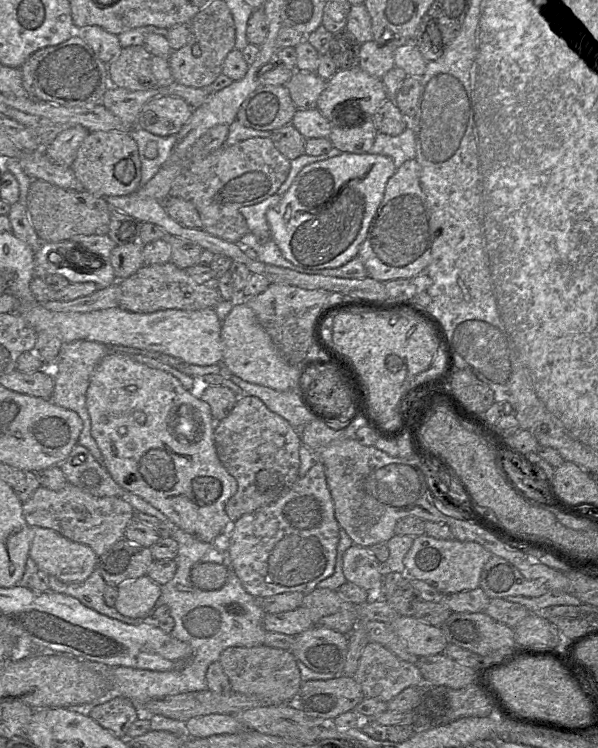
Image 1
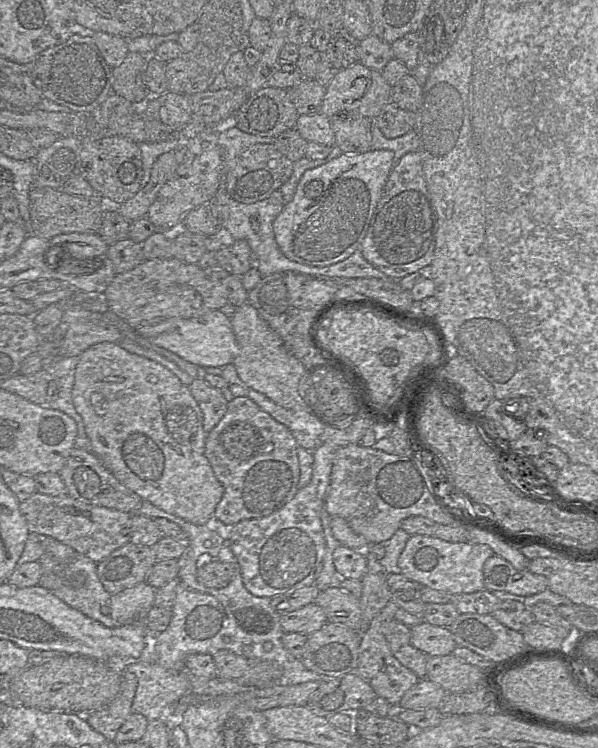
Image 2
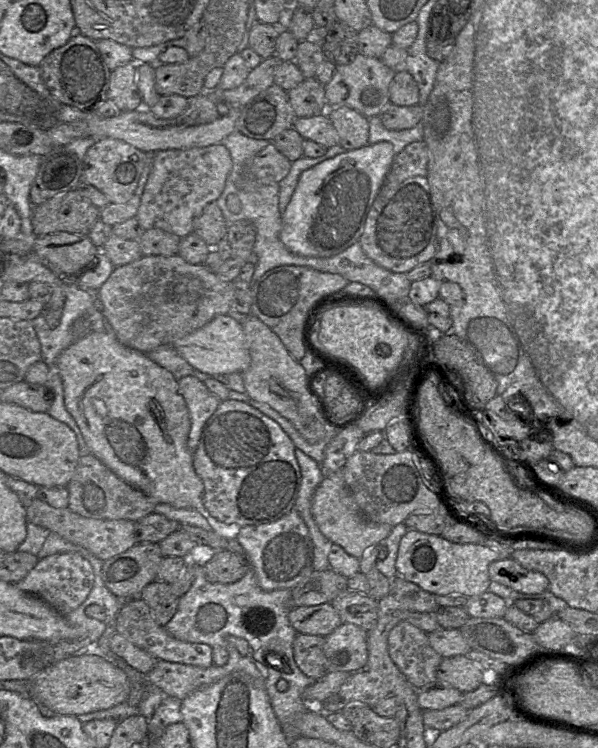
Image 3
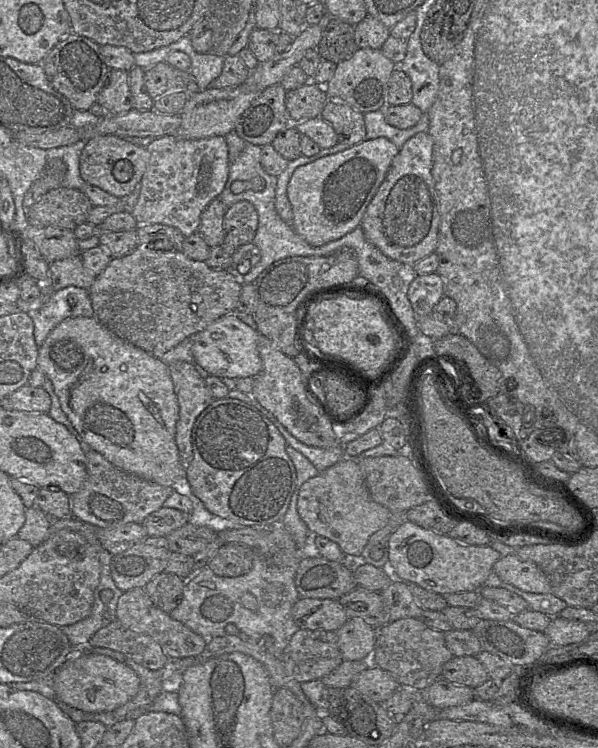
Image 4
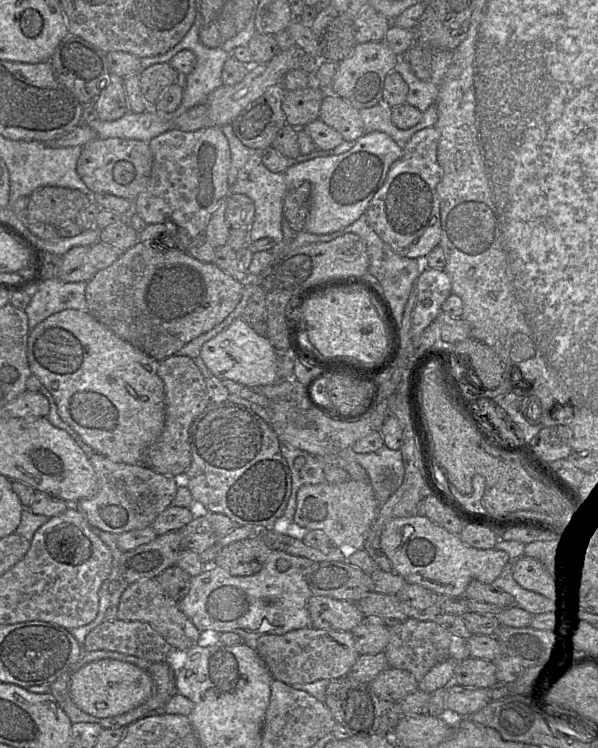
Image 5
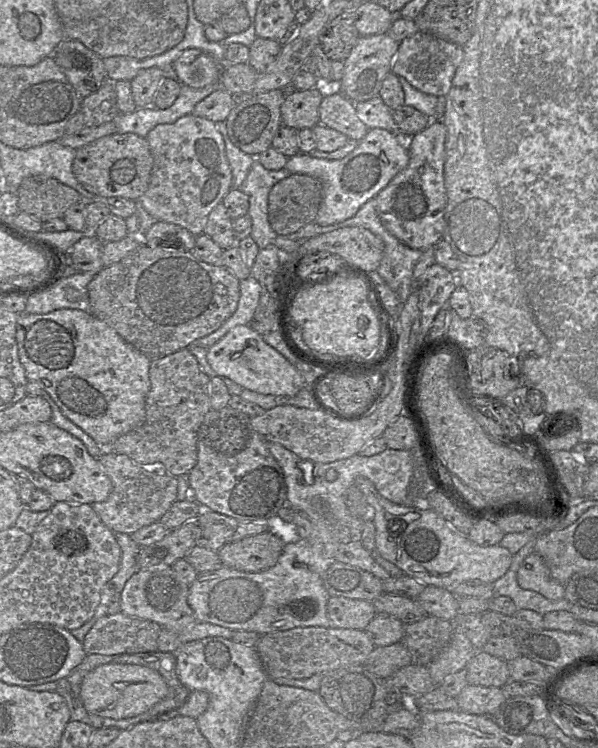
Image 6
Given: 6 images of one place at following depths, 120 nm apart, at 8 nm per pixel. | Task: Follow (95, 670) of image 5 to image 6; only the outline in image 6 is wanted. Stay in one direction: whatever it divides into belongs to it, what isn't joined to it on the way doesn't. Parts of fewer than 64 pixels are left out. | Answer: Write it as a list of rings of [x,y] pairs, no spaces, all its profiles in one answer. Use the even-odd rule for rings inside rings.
[[[107,663],[84,677],[80,697],[87,712],[101,717],[124,719],[144,713],[168,693],[164,678],[156,670],[131,664]]]

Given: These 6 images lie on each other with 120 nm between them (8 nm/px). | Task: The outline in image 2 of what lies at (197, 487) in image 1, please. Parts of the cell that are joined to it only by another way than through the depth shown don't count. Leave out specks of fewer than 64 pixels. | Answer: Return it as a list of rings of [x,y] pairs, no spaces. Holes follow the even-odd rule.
[[[117,342],[96,343],[78,356],[72,401],[83,419],[92,453],[122,485],[143,501],[190,523],[205,525],[214,516],[224,488],[205,456],[208,433],[200,430],[200,440],[196,440],[192,413],[195,417],[199,406],[189,387],[174,373],[153,360],[128,352]]]

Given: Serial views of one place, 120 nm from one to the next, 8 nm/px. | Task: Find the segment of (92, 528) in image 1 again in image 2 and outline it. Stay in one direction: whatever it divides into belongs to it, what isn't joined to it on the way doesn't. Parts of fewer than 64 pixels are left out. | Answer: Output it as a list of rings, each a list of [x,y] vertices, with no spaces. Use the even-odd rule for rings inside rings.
[[[36,492],[20,503],[20,511],[30,533],[65,544],[95,563],[130,542],[130,513],[87,505],[68,494],[49,496]]]

